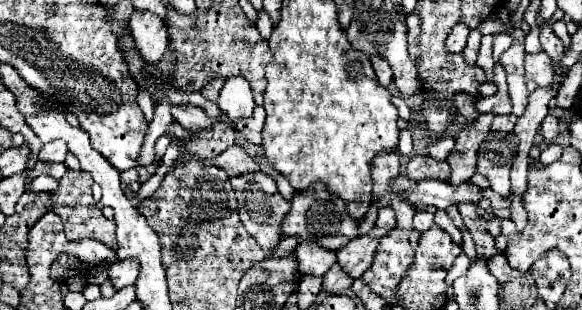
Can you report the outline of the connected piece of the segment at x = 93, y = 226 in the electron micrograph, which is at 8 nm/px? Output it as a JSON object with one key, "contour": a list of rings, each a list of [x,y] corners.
{"contour":[[[67,170],[67,174],[59,180],[59,190],[53,192],[53,196],[55,196],[53,198],[53,211],[62,219],[67,238],[73,238],[73,240],[91,238],[91,240],[99,240],[103,244],[109,244],[109,248],[115,250],[117,248],[115,222],[105,218],[99,208],[89,208],[89,206],[95,206],[95,200],[91,194],[91,184],[93,184],[93,178],[89,176],[89,172]]]}

